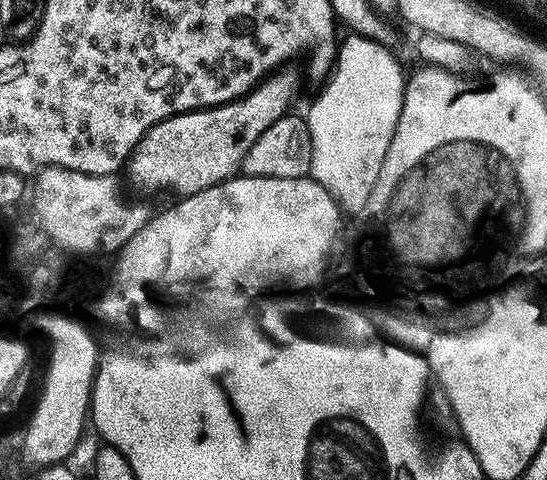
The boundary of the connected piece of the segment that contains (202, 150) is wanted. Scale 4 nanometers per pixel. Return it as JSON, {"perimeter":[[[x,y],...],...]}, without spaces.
{"perimeter":[[[290,70],[275,71],[253,92],[230,104],[173,116],[148,130],[128,164],[129,171],[134,171],[135,182],[150,192],[168,188],[185,198],[235,179],[242,172],[244,158],[248,150],[256,146],[260,134],[272,130],[276,122],[291,115],[293,108],[290,107],[298,92],[298,76],[286,71]]]}

